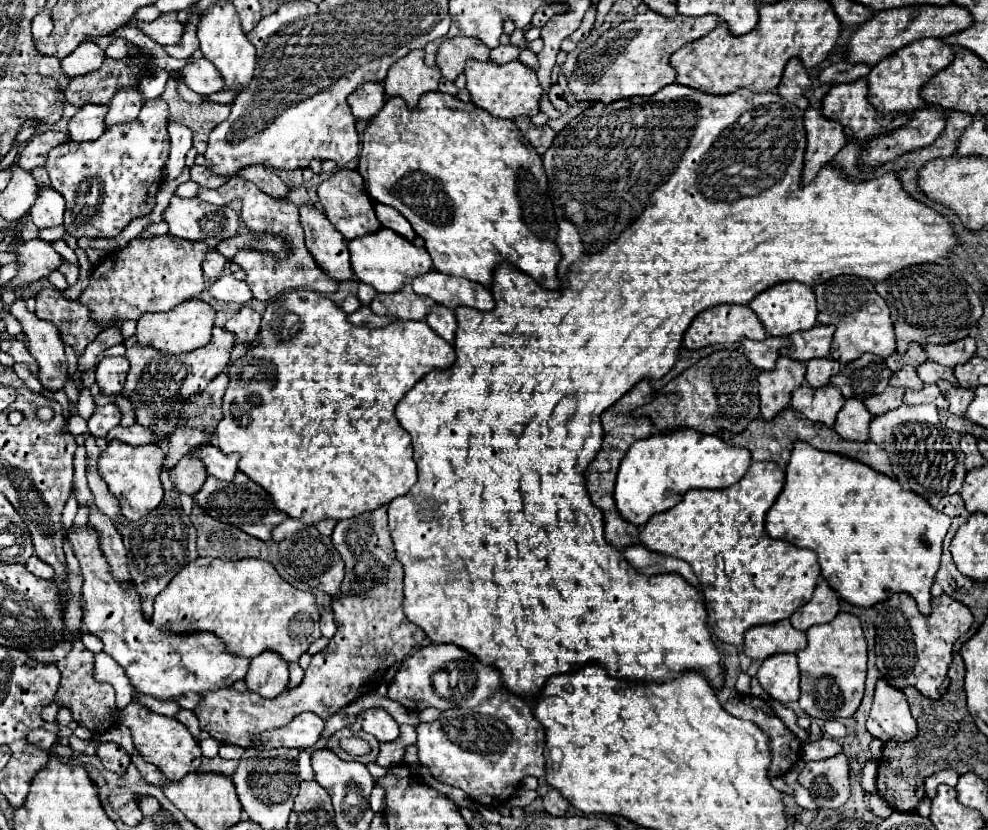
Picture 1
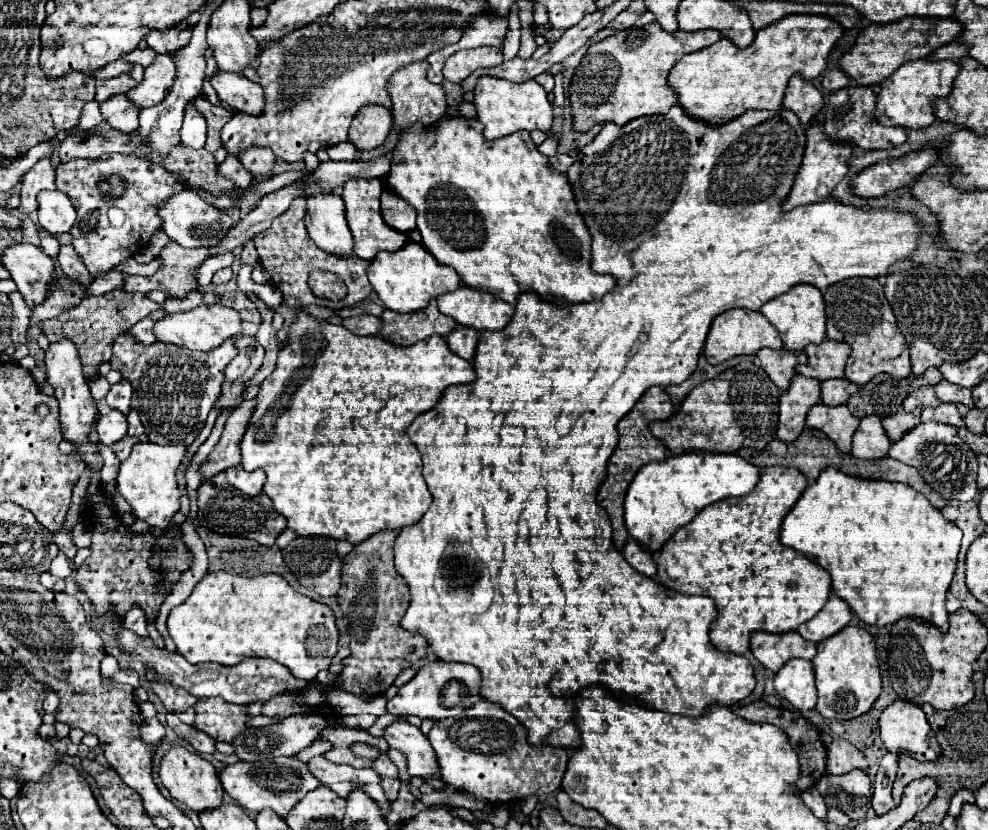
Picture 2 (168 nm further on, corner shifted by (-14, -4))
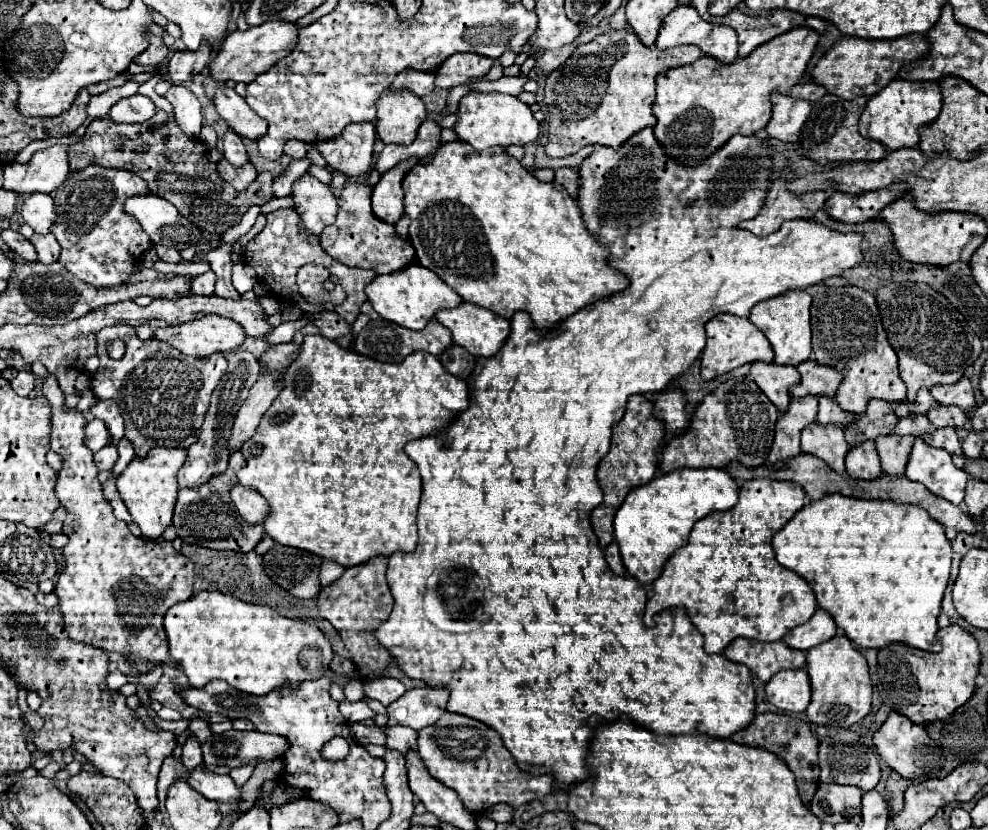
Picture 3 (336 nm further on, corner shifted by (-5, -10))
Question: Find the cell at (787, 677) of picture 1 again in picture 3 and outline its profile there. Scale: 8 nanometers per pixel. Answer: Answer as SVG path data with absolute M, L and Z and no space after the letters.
M801 669L779 671L765 685L765 693L769 703L773 703L775 707L789 713L801 713L811 703L809 675Z

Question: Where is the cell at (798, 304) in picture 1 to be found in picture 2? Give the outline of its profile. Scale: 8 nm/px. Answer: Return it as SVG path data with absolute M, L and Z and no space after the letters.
M808 283L794 285L788 293L768 301L762 309L764 317L778 329L784 347L790 351L800 351L808 343L822 343L826 339L826 313L824 313L824 299L822 293Z

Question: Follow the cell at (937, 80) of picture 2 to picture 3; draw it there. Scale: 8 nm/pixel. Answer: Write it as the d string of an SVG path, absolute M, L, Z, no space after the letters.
M893 79L881 93L869 99L861 119L859 133L867 139L879 141L887 149L907 149L917 147L919 127L933 123L941 111L941 89L937 83L911 83L905 79Z

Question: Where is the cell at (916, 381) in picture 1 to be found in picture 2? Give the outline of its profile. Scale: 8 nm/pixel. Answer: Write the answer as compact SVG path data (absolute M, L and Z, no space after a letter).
M930 385L908 393L908 397L906 397L904 403L902 403L904 411L912 411L914 407L928 407L928 405L930 405L930 407L940 405L940 399L936 397L936 393L934 393L934 389L932 389Z

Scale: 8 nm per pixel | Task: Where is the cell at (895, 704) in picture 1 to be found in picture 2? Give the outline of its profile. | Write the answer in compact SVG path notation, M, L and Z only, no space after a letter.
M894 701L880 715L880 739L890 753L910 753L918 761L934 761L940 755L934 731L924 711L908 701Z

